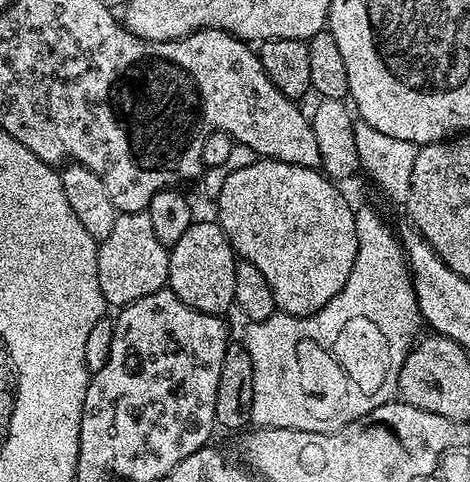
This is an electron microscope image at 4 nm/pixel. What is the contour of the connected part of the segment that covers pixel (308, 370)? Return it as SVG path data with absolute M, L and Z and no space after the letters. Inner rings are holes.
M364 205L361 209L357 208L355 210L356 214L356 230L358 231L358 255L356 256L356 262L354 263L354 271L350 275L350 279L346 283L346 287L342 287L342 291L338 291L338 295L334 299L330 299L330 303L326 303L326 307L322 307L316 313L313 313L311 317L295 317L294 315L290 315L289 313L282 312L274 312L270 315L270 319L262 319L261 321L251 322L247 326L248 330L244 333L244 338L242 338L242 344L244 350L250 355L250 363L254 363L254 399L252 400L252 420L251 424L253 426L259 427L261 429L293 429L294 431L310 431L311 433L333 433L334 431L338 431L342 427L346 427L350 423L354 423L355 421L363 421L365 420L374 410L378 407L382 407L387 401L393 400L397 396L398 393L398 375L402 371L402 363L406 359L406 355L408 354L408 350L412 348L414 342L417 340L418 334L421 332L419 329L422 329L422 318L420 315L420 308L418 307L418 303L416 302L416 292L414 291L414 287L412 286L412 275L408 272L408 260L404 257L404 246L402 244L401 238L399 236L396 237L394 234L388 230L388 225L383 221L382 218L379 217L378 214L375 213L374 210L371 209L370 206Z

